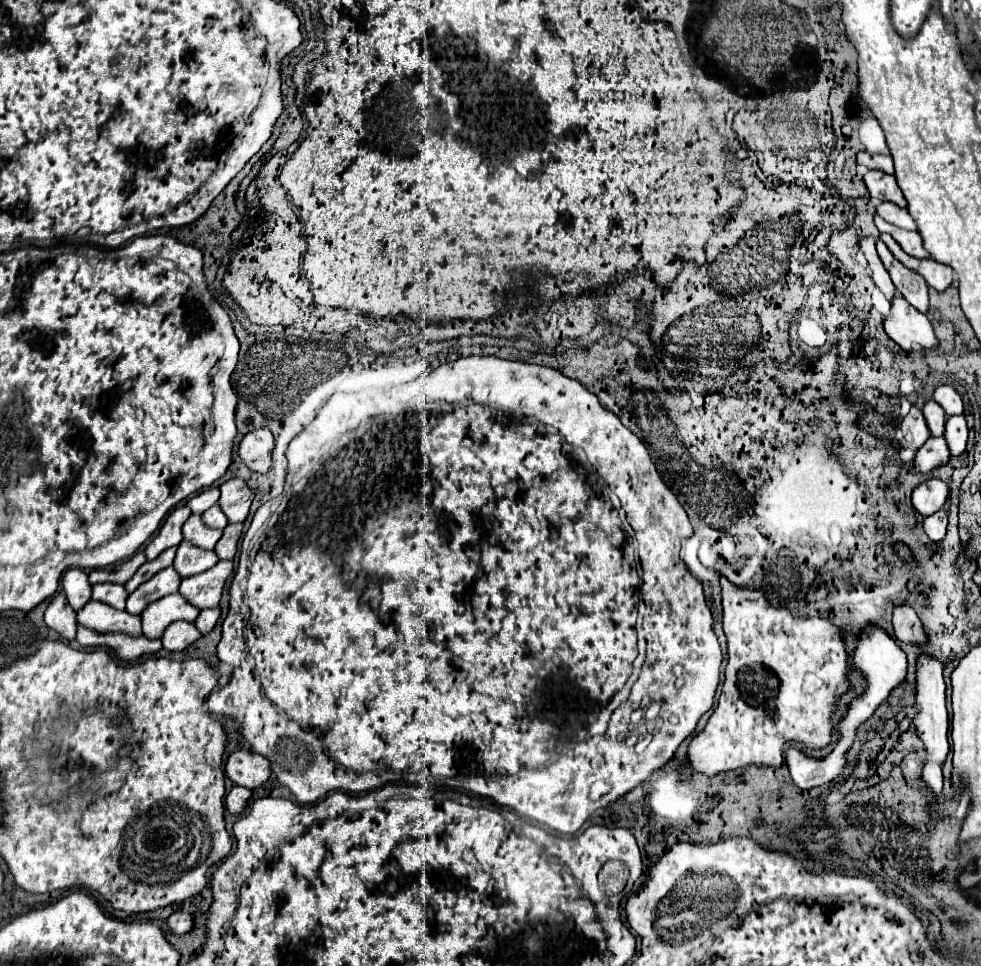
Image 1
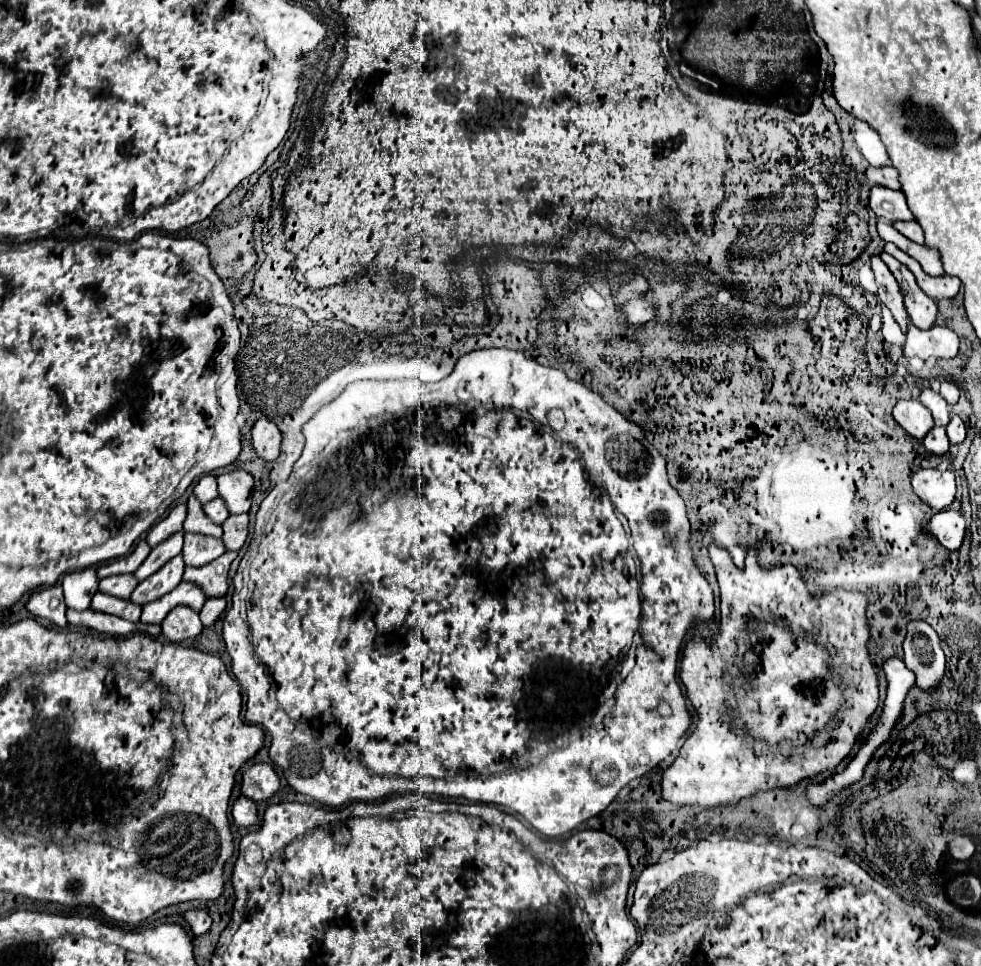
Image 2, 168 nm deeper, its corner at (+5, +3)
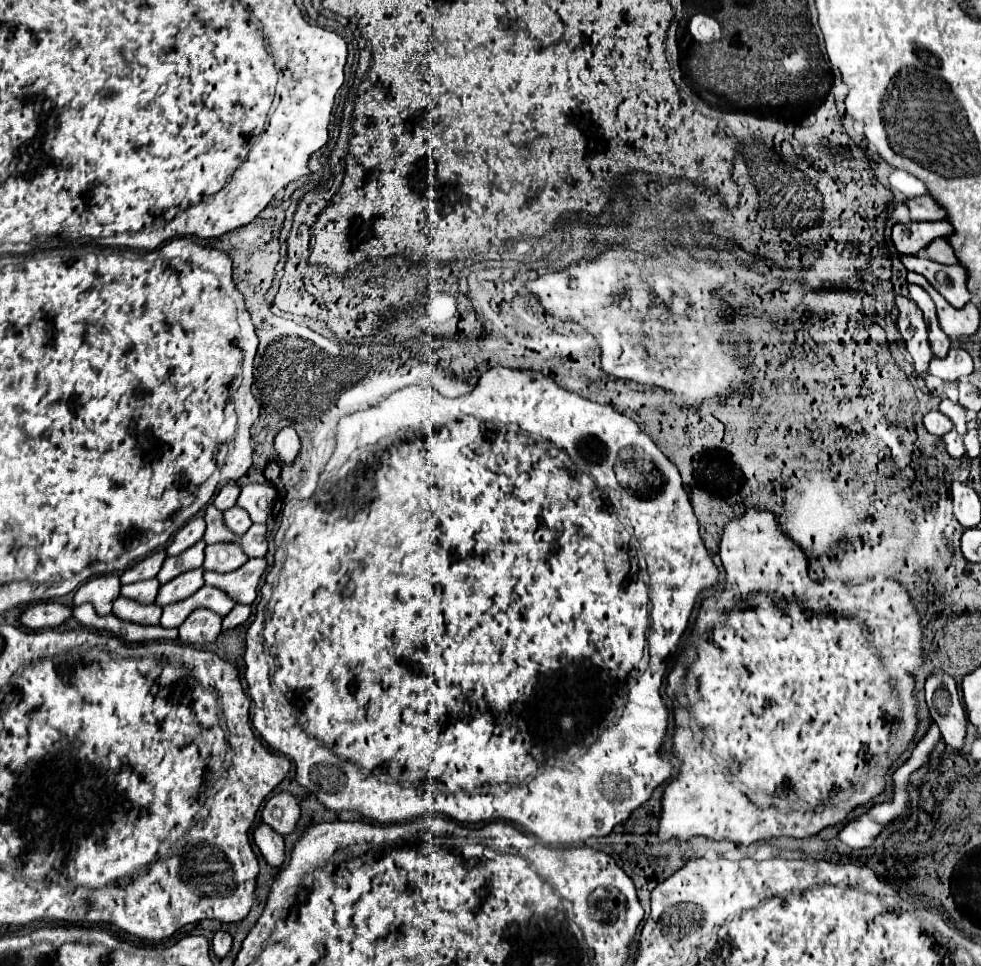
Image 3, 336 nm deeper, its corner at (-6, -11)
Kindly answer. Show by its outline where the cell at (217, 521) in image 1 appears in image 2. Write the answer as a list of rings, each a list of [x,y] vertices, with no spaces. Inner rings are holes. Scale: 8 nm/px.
[[[216,497],[216,499],[212,499],[210,503],[206,503],[206,505],[204,505],[204,511],[206,511],[206,515],[208,515],[214,523],[218,523],[218,525],[222,525],[222,523],[230,517],[230,511],[228,511],[228,507],[226,507],[226,503],[224,503],[222,497]]]

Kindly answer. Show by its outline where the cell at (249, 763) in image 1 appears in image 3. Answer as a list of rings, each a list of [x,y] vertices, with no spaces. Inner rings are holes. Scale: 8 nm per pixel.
[[[279,791],[273,797],[269,797],[261,811],[263,823],[271,825],[281,835],[287,835],[295,829],[299,815],[301,815],[301,809],[299,809],[295,797],[287,791]]]

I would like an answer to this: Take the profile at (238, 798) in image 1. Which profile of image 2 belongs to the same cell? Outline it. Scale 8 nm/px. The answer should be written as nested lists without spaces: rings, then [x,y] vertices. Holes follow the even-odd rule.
[[[238,797],[232,805],[232,817],[238,827],[254,827],[260,823],[258,819],[258,807],[254,801],[248,801],[248,797]]]

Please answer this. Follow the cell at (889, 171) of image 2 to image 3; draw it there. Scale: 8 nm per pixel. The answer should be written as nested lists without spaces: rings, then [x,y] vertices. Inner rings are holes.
[[[929,195],[911,197],[911,199],[905,201],[905,205],[909,207],[909,213],[911,213],[913,221],[937,221],[937,219],[945,219],[945,211]]]

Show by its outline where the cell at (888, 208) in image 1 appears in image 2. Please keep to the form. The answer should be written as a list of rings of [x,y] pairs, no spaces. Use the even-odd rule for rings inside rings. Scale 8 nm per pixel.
[[[898,221],[898,223],[894,225],[894,229],[898,229],[902,235],[906,235],[910,241],[924,245],[924,231],[922,231],[920,223],[916,223],[916,221],[908,221],[908,223]]]

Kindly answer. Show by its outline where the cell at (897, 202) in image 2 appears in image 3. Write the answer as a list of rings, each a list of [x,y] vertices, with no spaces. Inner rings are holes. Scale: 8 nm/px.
[[[909,221],[909,223],[895,223],[891,229],[891,239],[899,253],[917,253],[933,239],[947,237],[951,233],[953,227],[947,221],[943,223]]]

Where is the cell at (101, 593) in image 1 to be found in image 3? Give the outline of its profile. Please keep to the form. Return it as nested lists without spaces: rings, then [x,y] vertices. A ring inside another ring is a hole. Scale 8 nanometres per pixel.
[[[149,579],[149,581],[123,585],[121,587],[121,597],[135,599],[137,603],[153,603],[155,597],[157,597],[157,591],[159,591],[159,581],[157,579]]]

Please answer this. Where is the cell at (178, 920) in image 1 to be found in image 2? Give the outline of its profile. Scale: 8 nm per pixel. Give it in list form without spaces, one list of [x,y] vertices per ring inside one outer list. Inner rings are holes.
[[[192,909],[192,911],[186,911],[184,917],[186,917],[190,929],[194,931],[194,935],[204,935],[212,927],[212,917],[206,911]]]

